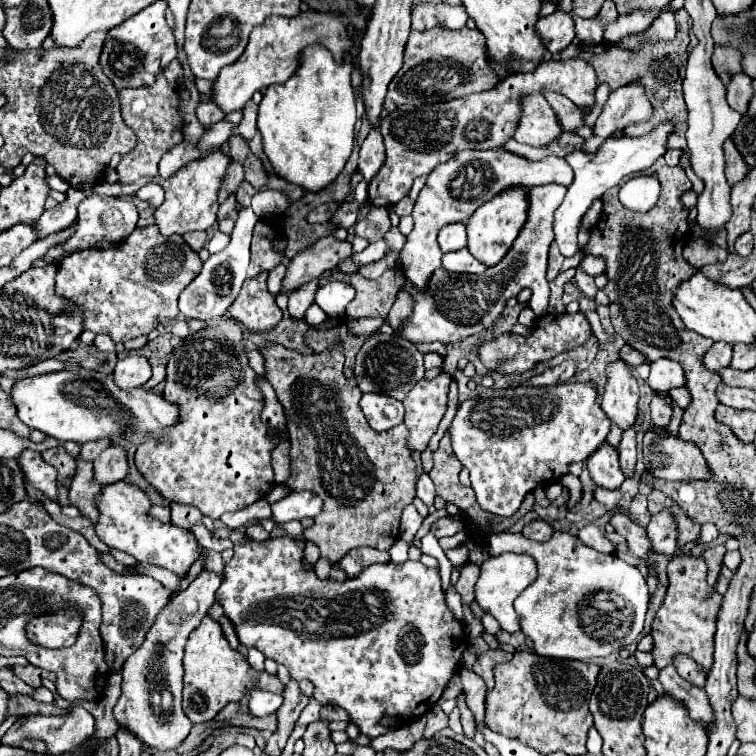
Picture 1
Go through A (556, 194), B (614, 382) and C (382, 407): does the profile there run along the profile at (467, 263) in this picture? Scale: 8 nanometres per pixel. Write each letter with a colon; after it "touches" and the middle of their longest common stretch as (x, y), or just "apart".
A: touches (463, 273)
B: apart
C: apart

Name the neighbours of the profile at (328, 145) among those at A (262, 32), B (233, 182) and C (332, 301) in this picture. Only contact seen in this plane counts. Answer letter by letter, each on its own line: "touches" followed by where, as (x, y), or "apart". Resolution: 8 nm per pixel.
A: touches (301, 61)
B: apart
C: apart

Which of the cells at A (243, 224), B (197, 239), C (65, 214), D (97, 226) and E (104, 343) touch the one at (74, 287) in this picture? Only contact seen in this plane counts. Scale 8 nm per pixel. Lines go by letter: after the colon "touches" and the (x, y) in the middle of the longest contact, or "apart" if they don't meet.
A: touches (184, 288)
B: touches (188, 245)
C: apart
D: touches (97, 246)
E: touches (108, 335)

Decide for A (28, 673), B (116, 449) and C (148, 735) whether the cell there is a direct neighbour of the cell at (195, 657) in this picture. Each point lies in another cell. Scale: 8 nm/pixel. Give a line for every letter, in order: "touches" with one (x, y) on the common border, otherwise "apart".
A: apart
B: apart
C: touches (183, 672)

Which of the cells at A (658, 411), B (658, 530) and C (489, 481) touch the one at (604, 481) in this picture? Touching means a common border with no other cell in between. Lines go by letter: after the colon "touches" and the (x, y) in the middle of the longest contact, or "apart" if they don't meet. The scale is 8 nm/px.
A: apart
B: apart
C: touches (595, 451)

